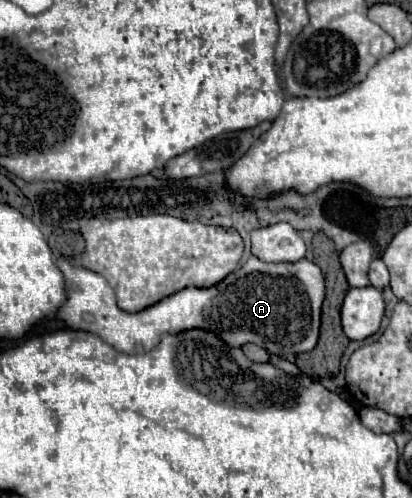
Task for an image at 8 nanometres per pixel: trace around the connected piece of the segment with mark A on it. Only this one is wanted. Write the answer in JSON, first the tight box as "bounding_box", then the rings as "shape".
{"bounding_box":[57,256,325,354],"shape":[[[251,256],[241,268],[231,272],[223,282],[211,288],[185,288],[179,290],[177,294],[171,294],[169,298],[157,302],[155,306],[149,306],[137,314],[129,314],[119,310],[115,302],[115,292],[109,286],[109,282],[87,268],[77,268],[65,258],[57,260],[59,270],[63,272],[65,278],[65,292],[67,292],[67,304],[59,308],[57,318],[65,322],[65,326],[73,330],[85,330],[91,334],[97,334],[103,338],[107,344],[117,348],[119,352],[127,354],[143,354],[149,352],[159,344],[161,334],[165,332],[181,332],[189,328],[203,328],[219,338],[223,338],[229,346],[241,346],[247,342],[253,342],[257,346],[263,346],[269,354],[301,354],[301,352],[311,352],[317,344],[319,338],[319,326],[321,326],[321,304],[325,300],[325,282],[323,274],[317,268],[317,264],[309,260],[299,260],[293,264],[267,264],[255,256]]]}

